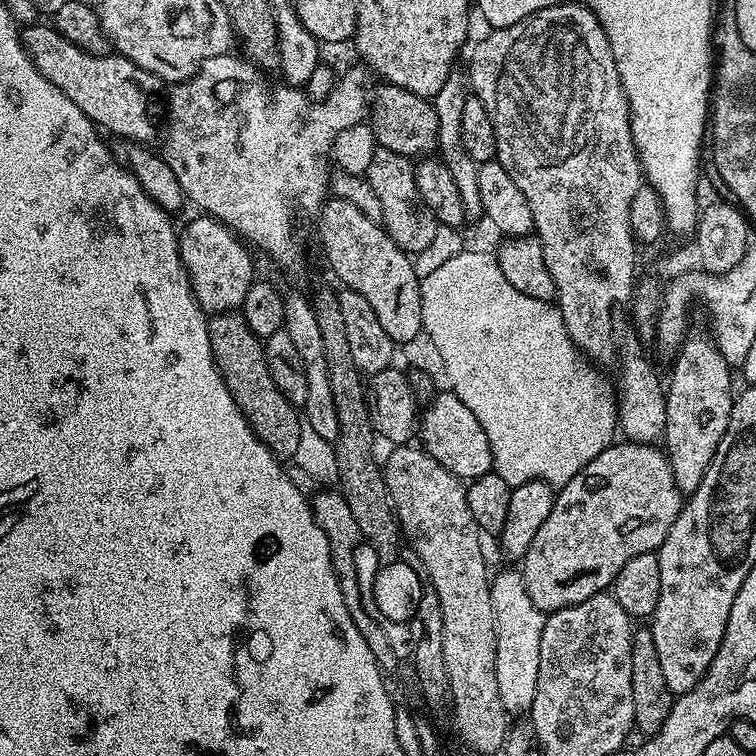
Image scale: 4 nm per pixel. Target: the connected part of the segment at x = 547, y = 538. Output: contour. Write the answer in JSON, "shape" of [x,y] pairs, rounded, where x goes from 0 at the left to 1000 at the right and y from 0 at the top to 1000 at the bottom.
{"shape":[[[812,585],[802,595],[796,595],[796,601],[791,601],[791,606],[786,606],[786,611],[780,611],[770,622],[765,622],[765,627],[759,627],[759,632],[754,632],[754,638],[749,638],[737,649],[735,663],[728,675],[726,684],[722,685],[722,690],[717,690],[717,696],[712,696],[712,706],[706,706],[706,717],[701,717],[701,728],[696,728],[690,742],[696,780],[701,786],[702,794],[706,795],[706,802],[712,802],[712,807],[717,807],[721,812],[737,810],[749,802],[759,802],[765,796],[775,796],[775,791],[790,788],[792,783],[808,779],[815,767],[815,761],[819,759],[828,743],[841,734],[856,730],[866,731],[873,726],[876,717],[881,717],[881,706],[886,706],[886,696],[892,696],[892,690],[897,685],[902,671],[902,652],[894,642],[894,634],[882,602],[866,587],[820,586]]]}

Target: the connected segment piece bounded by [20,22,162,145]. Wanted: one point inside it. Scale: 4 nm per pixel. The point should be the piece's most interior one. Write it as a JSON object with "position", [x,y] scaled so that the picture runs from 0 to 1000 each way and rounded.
{"position":[153,124]}

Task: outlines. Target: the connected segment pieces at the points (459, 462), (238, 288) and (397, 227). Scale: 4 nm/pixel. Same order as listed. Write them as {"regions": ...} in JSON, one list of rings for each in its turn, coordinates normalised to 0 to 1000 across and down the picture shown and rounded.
{"regions":[[[[595,516],[585,519],[570,525],[571,536],[562,545],[560,541],[554,552],[553,582],[561,597],[569,599],[585,616],[590,616],[590,622],[595,622],[607,635],[623,638],[652,623],[648,579],[643,579],[643,569],[638,569],[632,553],[622,548],[611,526]]],[[[259,283],[245,302],[237,303],[235,331],[254,380],[254,393],[263,399],[270,414],[311,413],[317,409],[325,384],[331,384],[340,364],[333,339],[328,335],[329,324],[319,313],[291,291],[274,283]]],[[[499,194],[495,209],[489,214],[484,229],[484,237],[500,263],[505,267],[505,298],[513,313],[532,329],[533,333],[549,336],[563,329],[569,324],[570,315],[575,310],[578,298],[571,288],[571,279],[556,266],[556,258],[550,250],[550,225],[546,213],[538,206],[528,206],[519,198]]]]}

